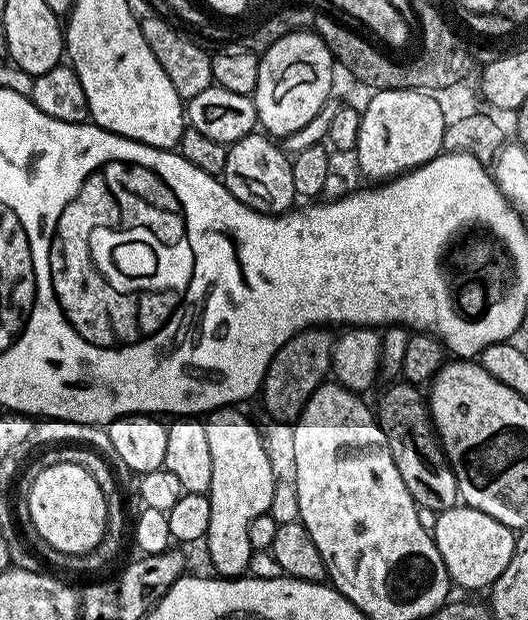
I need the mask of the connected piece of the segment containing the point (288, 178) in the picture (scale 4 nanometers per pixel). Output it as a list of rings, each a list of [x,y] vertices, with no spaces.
[[[262,132],[250,133],[229,145],[222,181],[240,203],[267,214],[287,213],[298,196],[291,159],[269,135]]]

